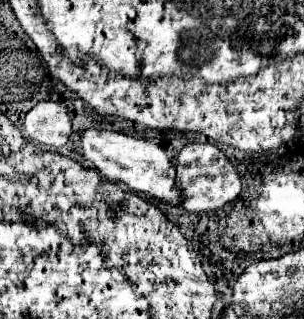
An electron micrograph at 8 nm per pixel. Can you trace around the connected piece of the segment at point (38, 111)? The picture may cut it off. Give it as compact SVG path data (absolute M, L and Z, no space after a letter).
M38 103L26 113L24 135L40 145L62 147L72 135L72 121L64 103Z

